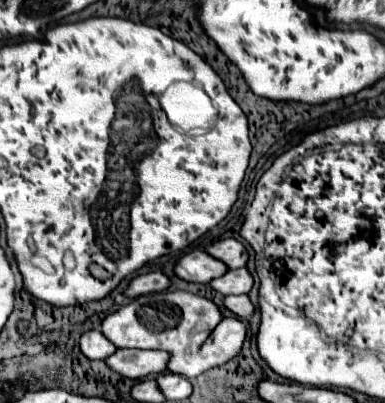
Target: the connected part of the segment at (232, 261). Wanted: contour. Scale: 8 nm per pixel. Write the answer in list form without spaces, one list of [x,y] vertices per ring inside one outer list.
[[[235,238],[219,240],[219,242],[211,244],[211,246],[207,248],[207,252],[209,252],[211,256],[219,258],[221,262],[225,262],[231,270],[247,266],[247,260],[249,260],[247,248],[243,246],[243,242],[239,242],[239,240],[235,240]]]

